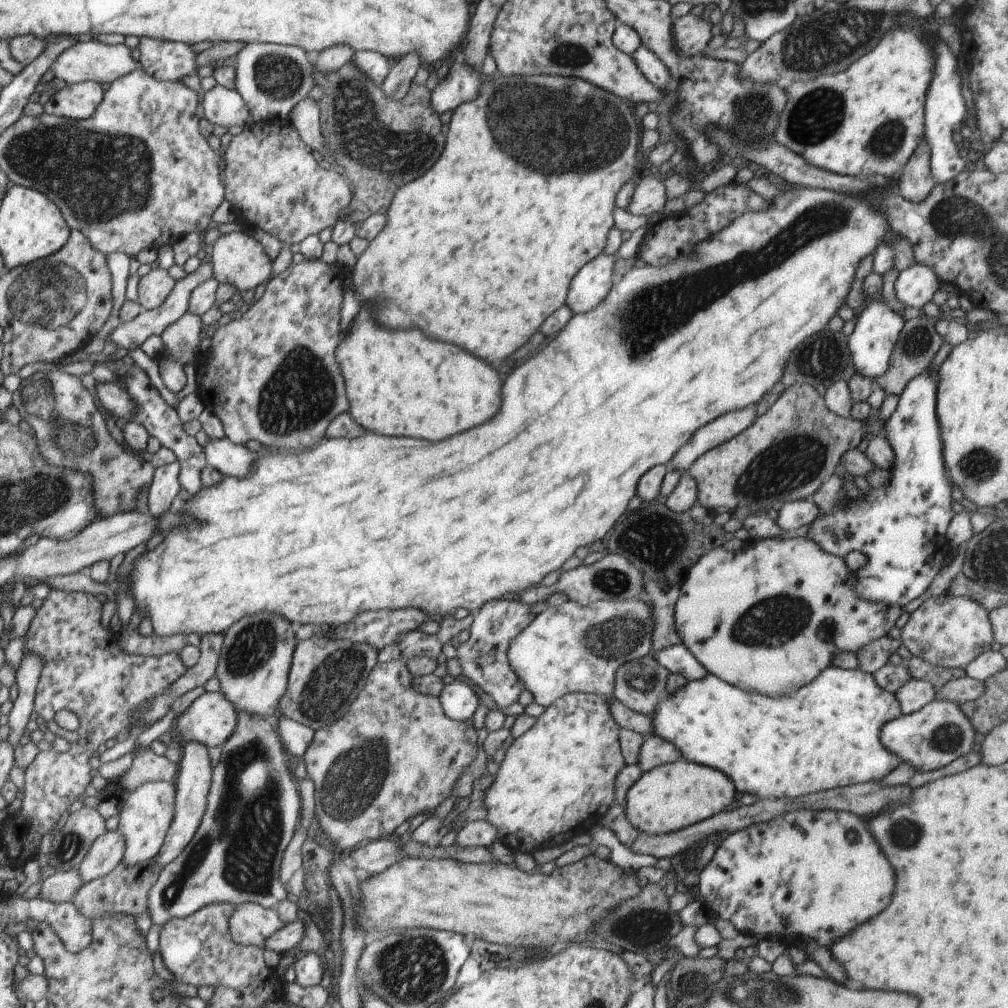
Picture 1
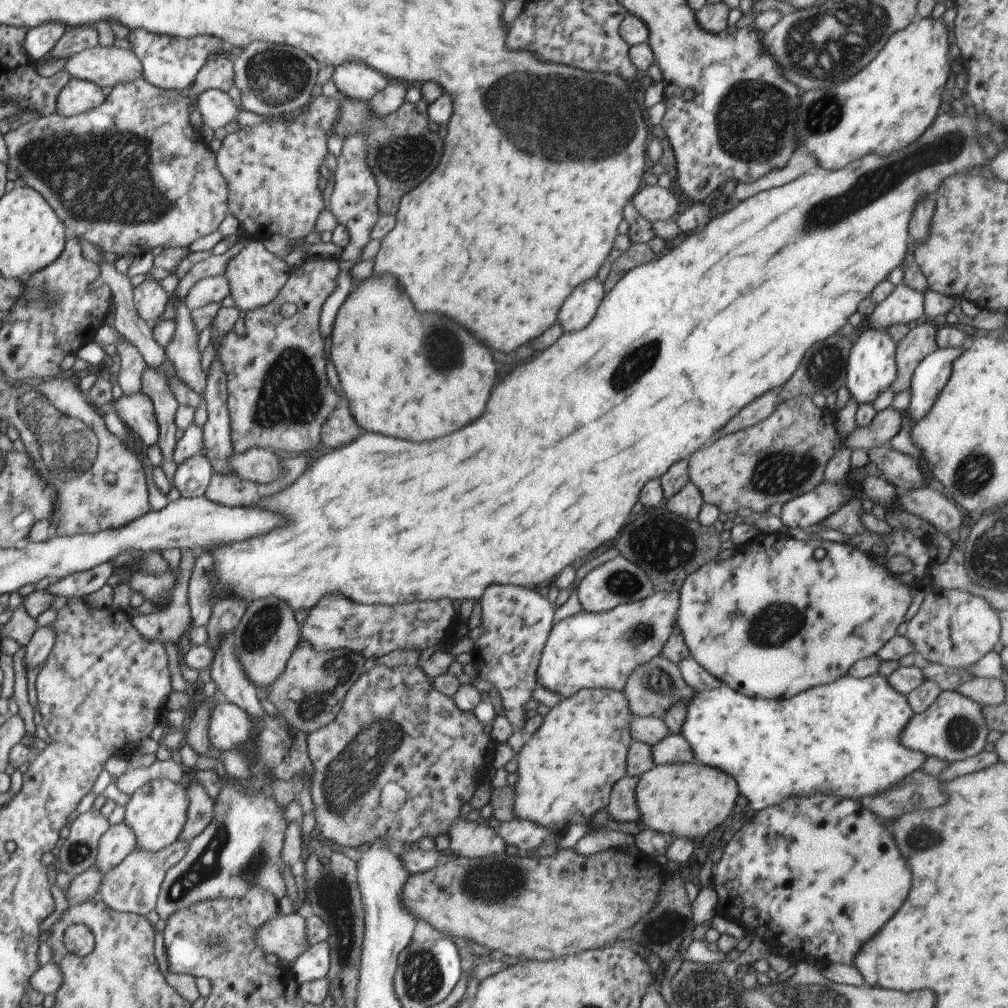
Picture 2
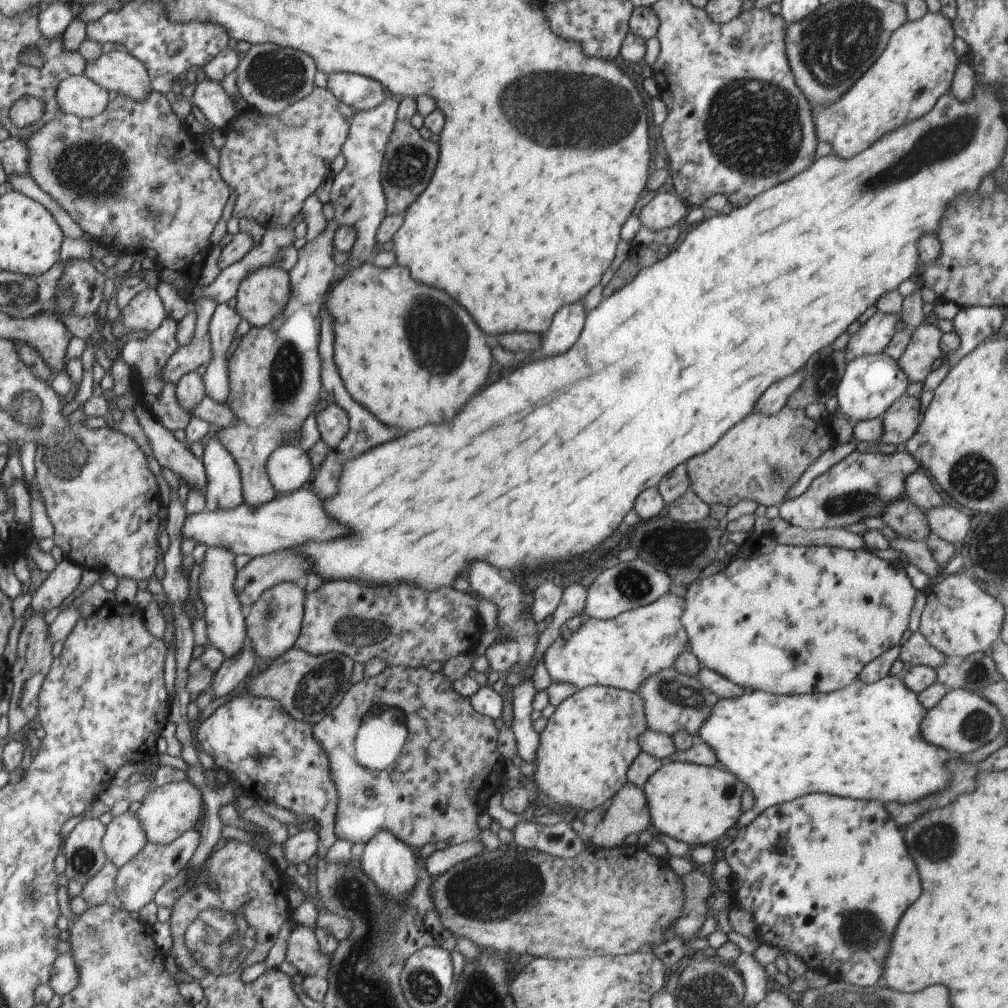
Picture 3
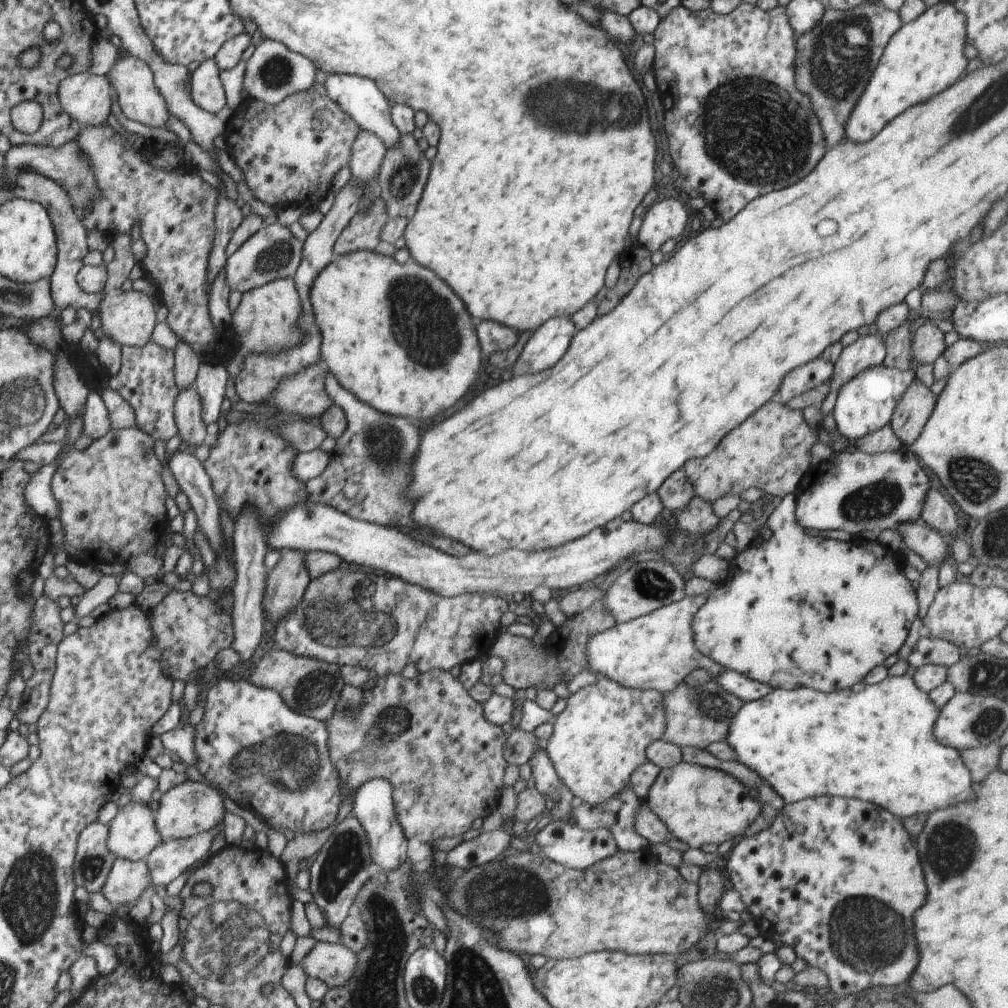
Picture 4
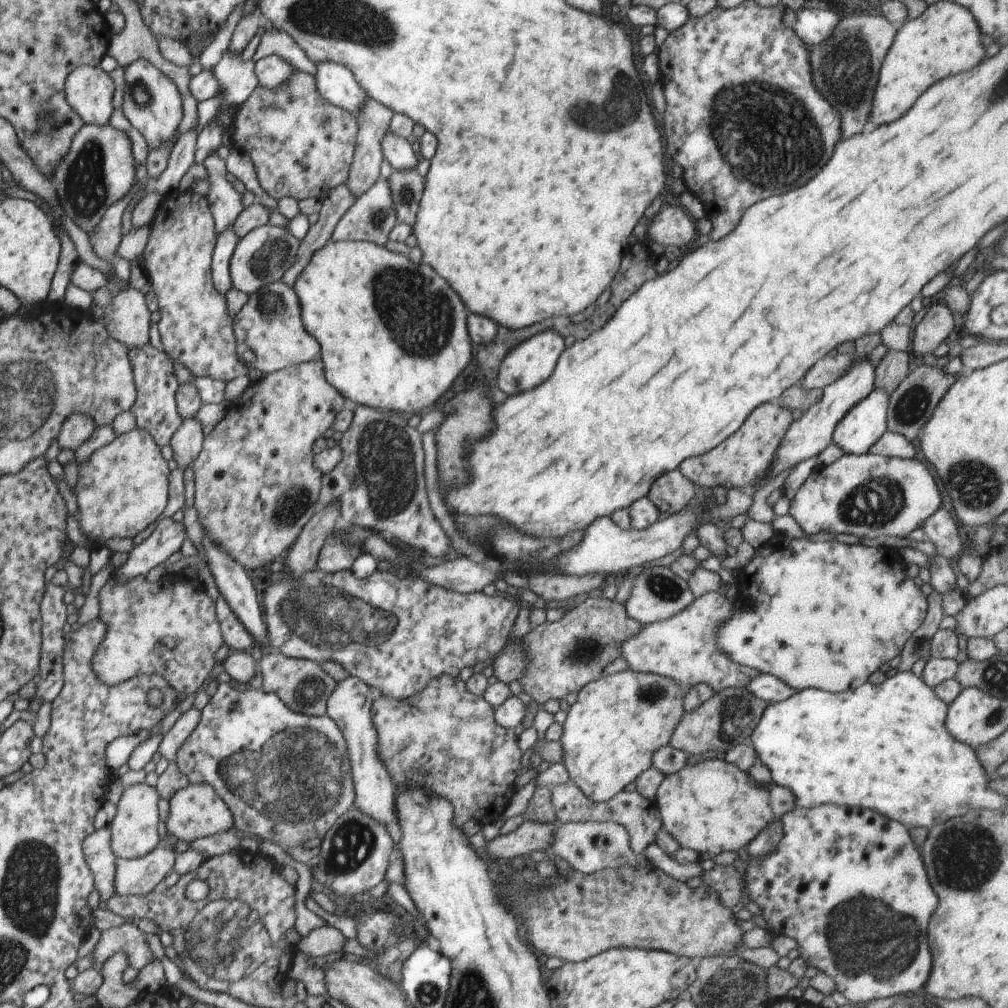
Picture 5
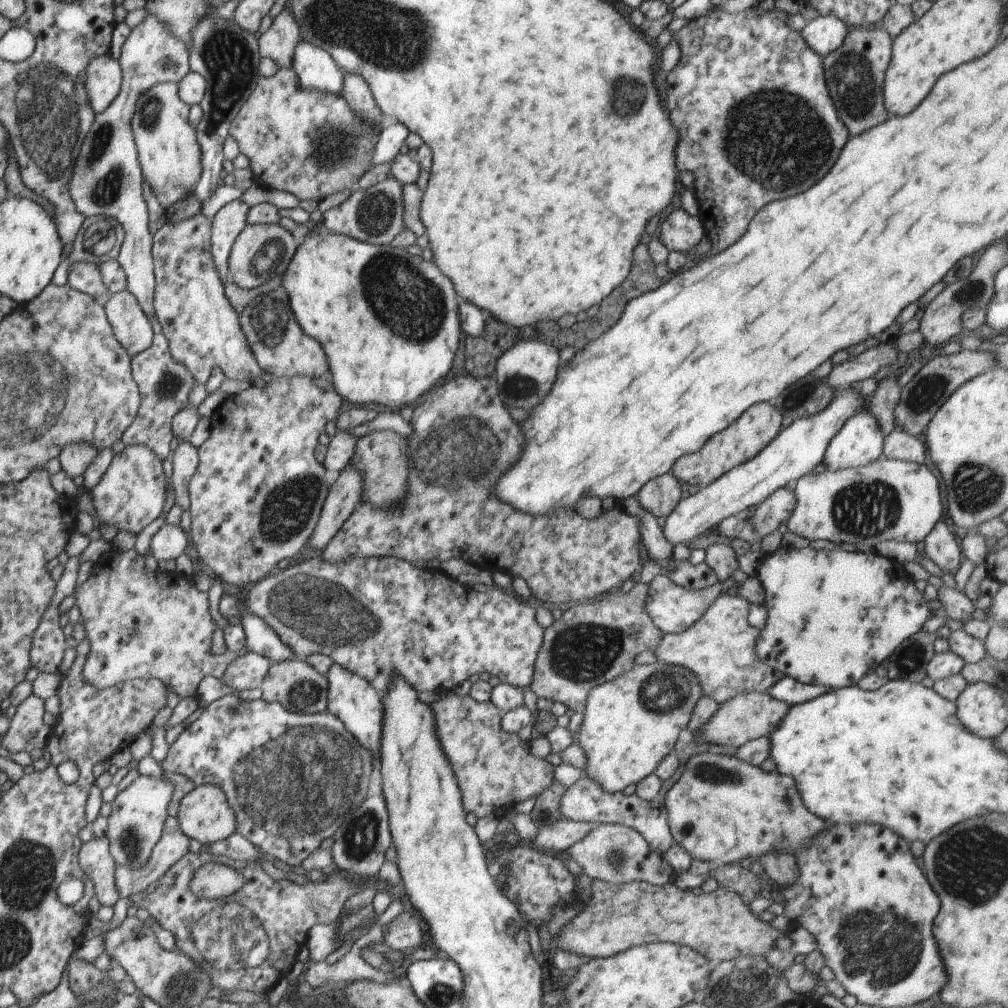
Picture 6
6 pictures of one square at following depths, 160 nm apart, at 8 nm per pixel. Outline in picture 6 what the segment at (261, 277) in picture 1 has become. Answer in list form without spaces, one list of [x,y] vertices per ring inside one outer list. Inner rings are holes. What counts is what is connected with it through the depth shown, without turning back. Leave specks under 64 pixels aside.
[[[283,288],[266,294],[259,293],[239,315],[239,324],[263,372],[277,378],[328,376],[328,362],[320,342],[302,331]]]

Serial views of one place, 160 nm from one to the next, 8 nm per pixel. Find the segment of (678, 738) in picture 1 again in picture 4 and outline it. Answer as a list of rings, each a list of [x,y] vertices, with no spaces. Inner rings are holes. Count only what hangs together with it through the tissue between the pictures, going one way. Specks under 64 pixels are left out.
[[[888,676],[882,684],[874,684],[874,686],[861,681],[854,684],[854,688],[848,688],[846,692],[832,692],[832,694],[814,692],[812,688],[773,689],[763,698],[746,702],[740,706],[736,716],[730,720],[730,728],[728,728],[728,734],[724,736],[724,741],[728,742],[730,748],[734,750],[736,761],[744,764],[750,770],[754,770],[775,792],[776,797],[784,800],[785,804],[818,796],[860,798],[860,800],[884,808],[898,819],[903,820],[916,816],[916,814],[930,814],[934,810],[942,810],[942,808],[966,802],[974,796],[974,792],[970,788],[970,784],[974,783],[971,781],[968,768],[960,758],[959,751],[956,748],[940,744],[935,739],[934,724],[938,720],[938,716],[940,716],[940,709],[932,704],[928,693],[923,692],[914,684],[912,676]]]

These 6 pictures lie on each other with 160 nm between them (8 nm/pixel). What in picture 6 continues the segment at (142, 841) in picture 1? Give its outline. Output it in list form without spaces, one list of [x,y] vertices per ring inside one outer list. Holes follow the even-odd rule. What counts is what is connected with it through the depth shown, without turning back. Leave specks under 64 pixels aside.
[[[201,785],[195,787],[192,792],[186,794],[180,801],[178,820],[181,830],[190,839],[196,839],[200,843],[213,844],[225,840],[236,832],[236,816],[230,808],[224,790],[217,785]]]

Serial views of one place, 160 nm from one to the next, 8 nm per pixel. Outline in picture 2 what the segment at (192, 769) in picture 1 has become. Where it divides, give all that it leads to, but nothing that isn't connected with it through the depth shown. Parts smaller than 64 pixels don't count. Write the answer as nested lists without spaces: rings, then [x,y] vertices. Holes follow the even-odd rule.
[[[216,689],[215,695],[206,697],[201,705],[195,709],[195,715],[189,725],[185,739],[188,742],[187,744],[190,744],[198,754],[205,755],[205,752],[210,748],[211,742],[208,736],[209,720],[213,708],[222,700],[222,694],[218,694]],[[197,773],[196,779],[190,784],[190,790],[188,790],[188,800],[189,807],[187,810],[187,819],[184,828],[182,829],[181,836],[178,839],[191,841],[192,839],[195,839],[210,824],[210,822],[212,822],[215,815],[213,809],[215,802],[206,794],[203,785],[197,781]]]

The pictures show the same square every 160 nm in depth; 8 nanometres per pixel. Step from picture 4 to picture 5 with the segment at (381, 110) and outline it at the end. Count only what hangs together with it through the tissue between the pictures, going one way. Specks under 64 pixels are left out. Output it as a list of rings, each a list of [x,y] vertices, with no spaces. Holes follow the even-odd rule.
[[[322,63],[316,66],[316,85],[321,96],[332,105],[357,115],[368,94],[358,84],[356,76],[340,64]],[[386,130],[382,142],[380,142],[384,159],[391,165],[393,170],[415,170],[419,164],[417,154],[412,150],[412,144]]]

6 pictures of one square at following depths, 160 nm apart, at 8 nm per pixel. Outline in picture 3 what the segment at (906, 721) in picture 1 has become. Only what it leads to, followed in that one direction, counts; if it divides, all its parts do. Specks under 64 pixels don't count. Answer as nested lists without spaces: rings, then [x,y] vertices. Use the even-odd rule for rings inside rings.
[[[968,689],[948,690],[944,698],[931,708],[921,725],[923,738],[935,747],[945,748],[950,754],[968,754],[994,740],[1004,729],[1005,717],[980,693]]]

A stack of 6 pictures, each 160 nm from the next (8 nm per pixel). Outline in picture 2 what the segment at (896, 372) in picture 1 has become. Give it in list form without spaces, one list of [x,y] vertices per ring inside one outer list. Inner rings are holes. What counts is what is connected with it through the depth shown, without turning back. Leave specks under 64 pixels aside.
[[[923,319],[911,325],[906,337],[897,344],[897,377],[890,386],[895,393],[911,388],[918,364],[938,348],[937,329],[935,322]]]

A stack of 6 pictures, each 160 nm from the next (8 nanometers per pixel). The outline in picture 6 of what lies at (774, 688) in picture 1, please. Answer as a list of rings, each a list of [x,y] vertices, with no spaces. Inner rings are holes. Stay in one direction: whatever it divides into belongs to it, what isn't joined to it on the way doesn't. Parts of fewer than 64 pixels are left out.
[[[780,547],[777,551],[770,554],[765,554],[764,558],[760,562],[760,567],[757,569],[757,578],[760,580],[764,592],[766,592],[766,599],[764,606],[768,610],[768,618],[766,625],[762,630],[758,632],[758,640],[754,642],[756,644],[756,654],[758,658],[768,665],[774,671],[782,672],[786,677],[794,678],[802,684],[812,684],[817,686],[826,686],[830,689],[840,689],[845,687],[852,687],[864,676],[868,670],[876,668],[889,659],[894,653],[894,650],[905,642],[908,638],[916,635],[926,624],[930,618],[931,609],[923,592],[920,592],[914,583],[906,576],[904,567],[896,560],[884,558],[882,555],[875,552],[862,553],[848,552],[844,550],[815,550],[814,548],[786,548]]]

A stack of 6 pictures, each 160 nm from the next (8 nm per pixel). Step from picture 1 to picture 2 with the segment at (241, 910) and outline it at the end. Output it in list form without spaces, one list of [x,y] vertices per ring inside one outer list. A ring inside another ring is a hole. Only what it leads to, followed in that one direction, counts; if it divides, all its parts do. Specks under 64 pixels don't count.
[[[281,913],[255,930],[255,941],[264,952],[276,954],[291,965],[310,948],[307,919],[296,913]]]

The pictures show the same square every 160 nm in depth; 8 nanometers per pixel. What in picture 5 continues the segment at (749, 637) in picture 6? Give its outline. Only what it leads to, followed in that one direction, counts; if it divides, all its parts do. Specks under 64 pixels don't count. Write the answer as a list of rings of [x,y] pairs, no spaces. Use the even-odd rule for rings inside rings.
[[[722,591],[708,592],[695,598],[690,606],[682,608],[682,612],[659,622],[644,624],[638,634],[620,644],[620,657],[626,660],[632,672],[670,678],[685,691],[696,684],[708,684],[714,692],[721,692],[724,688],[745,689],[748,680],[760,673],[754,668],[736,664],[724,656],[716,644],[718,628],[730,620],[733,611],[734,601],[728,600]]]

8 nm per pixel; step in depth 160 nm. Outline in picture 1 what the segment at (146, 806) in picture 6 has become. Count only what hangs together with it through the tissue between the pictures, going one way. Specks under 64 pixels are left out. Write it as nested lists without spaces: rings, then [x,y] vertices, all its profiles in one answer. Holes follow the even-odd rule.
[[[118,830],[102,833],[79,864],[79,875],[84,883],[106,876],[122,865],[125,856],[125,836]]]

